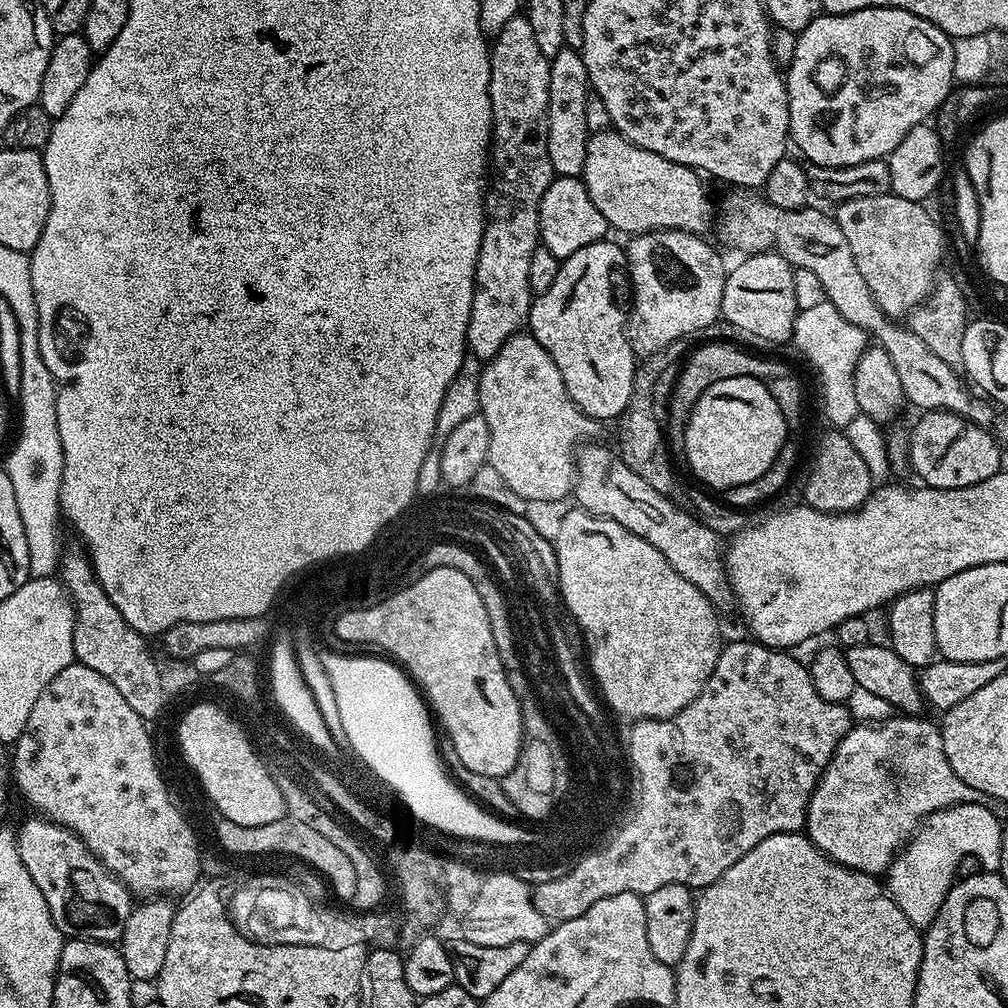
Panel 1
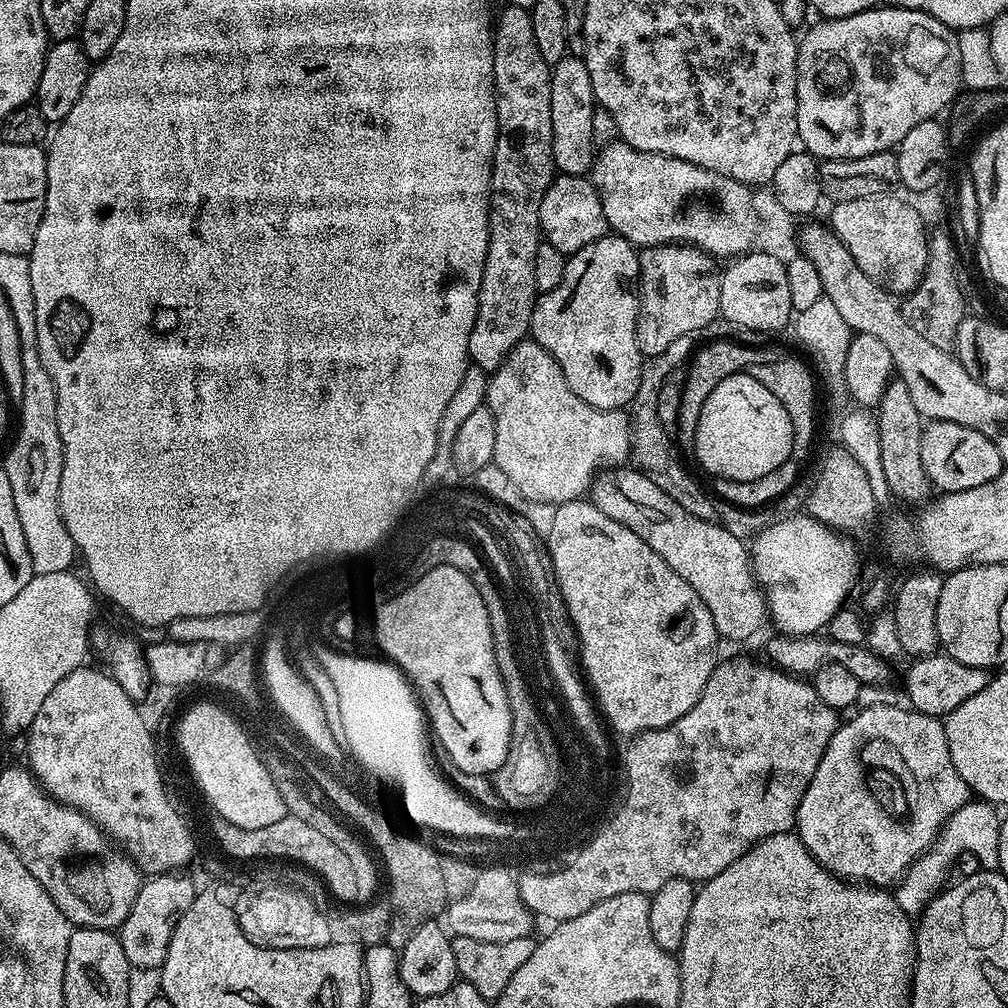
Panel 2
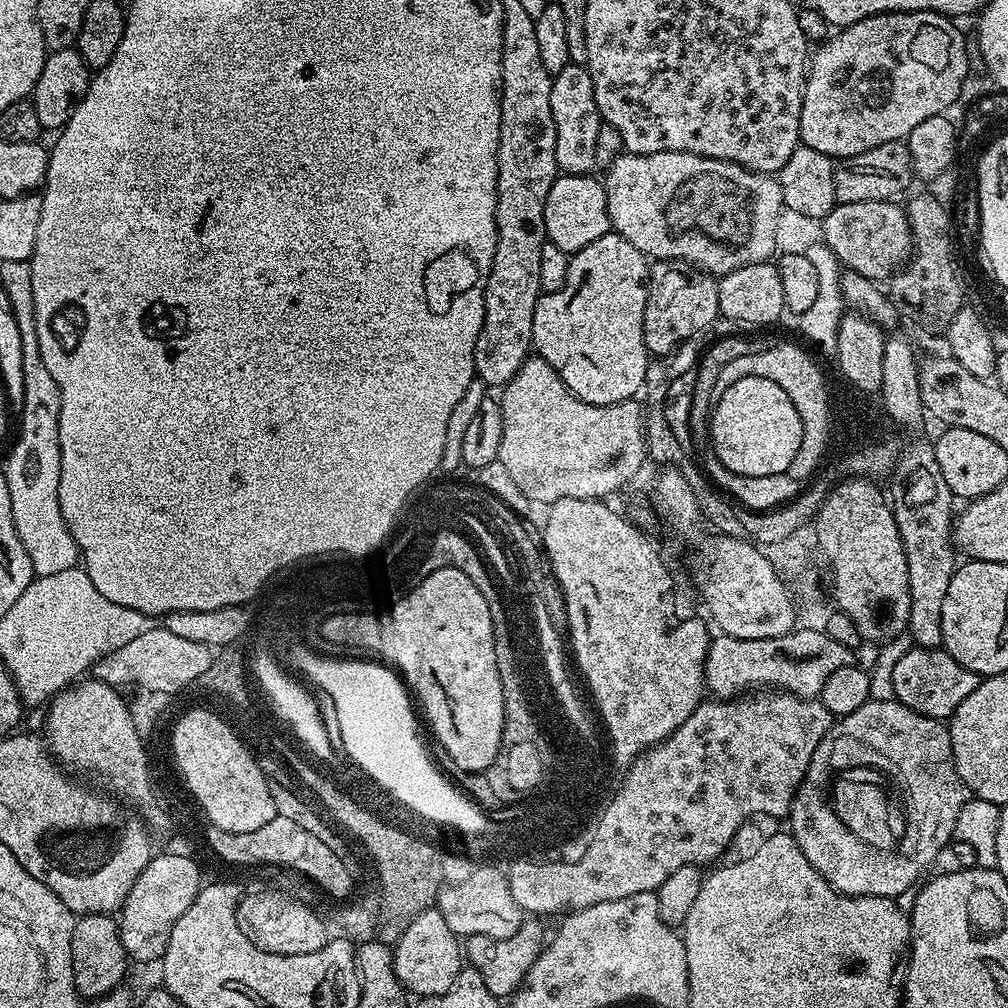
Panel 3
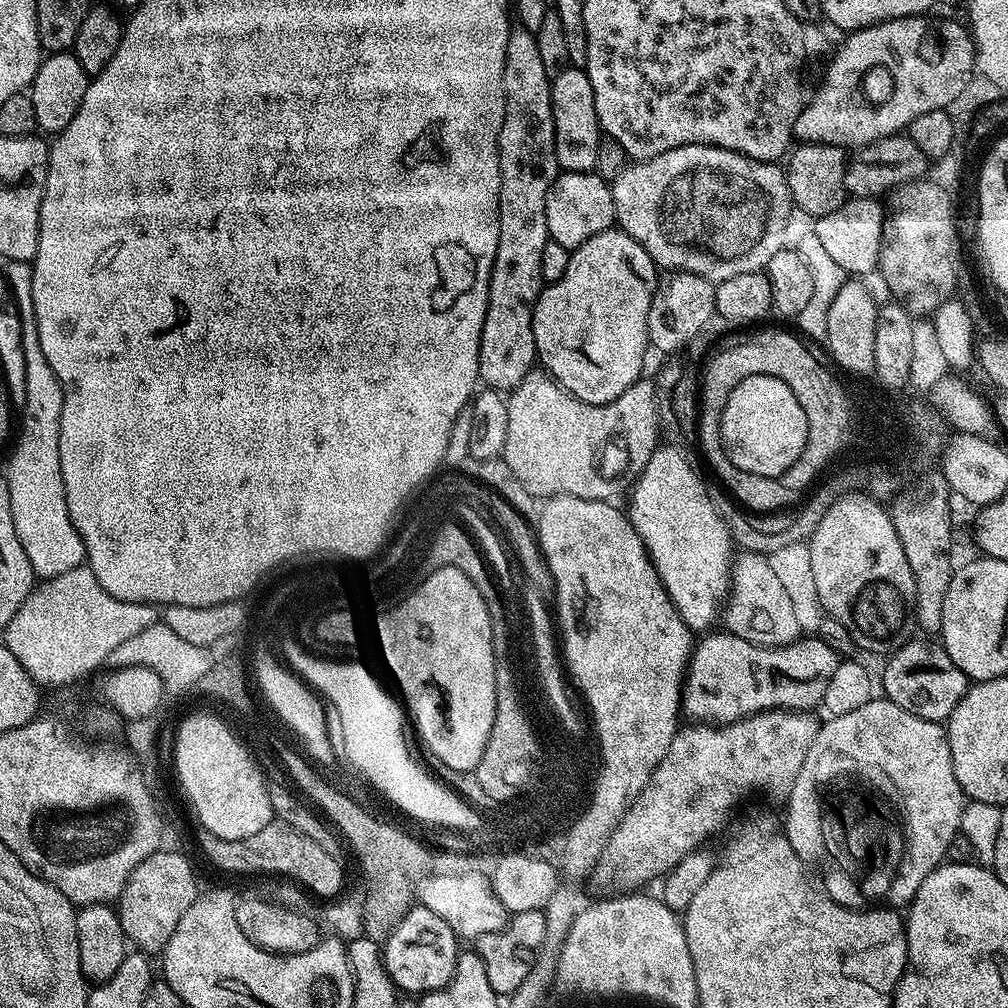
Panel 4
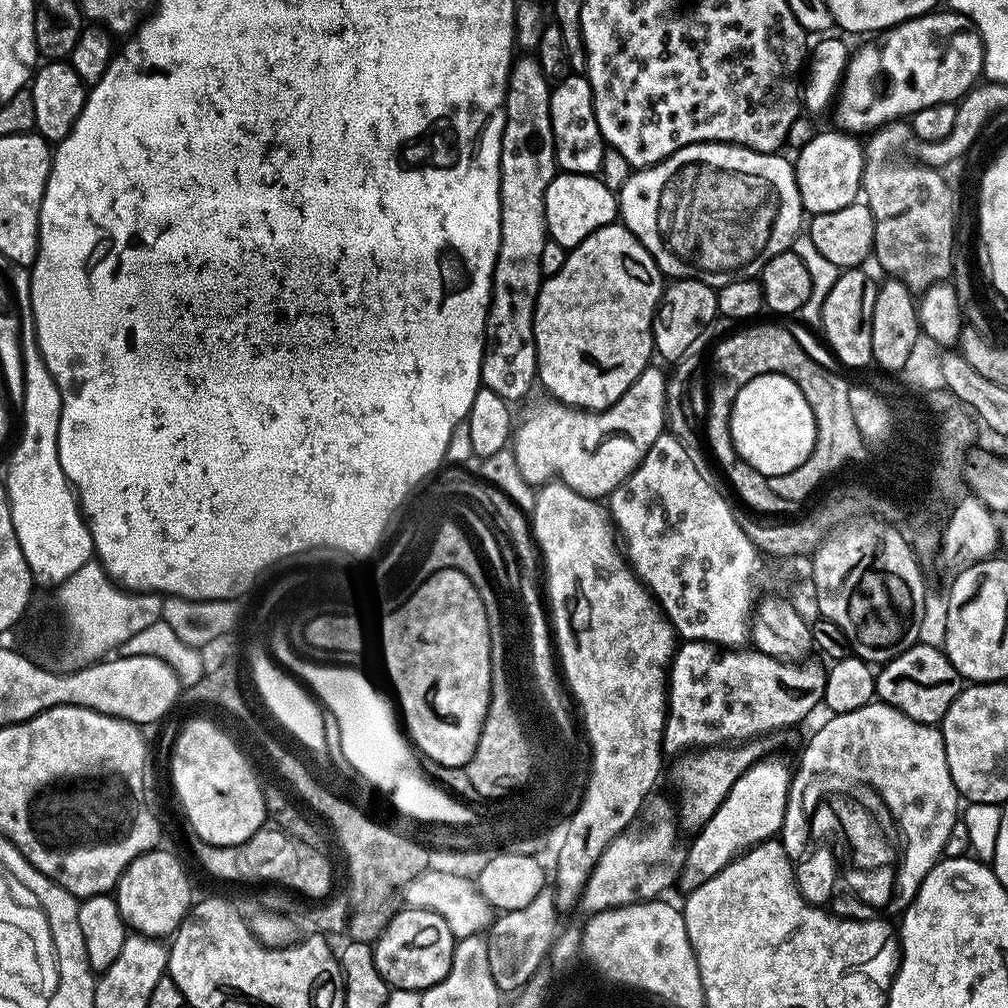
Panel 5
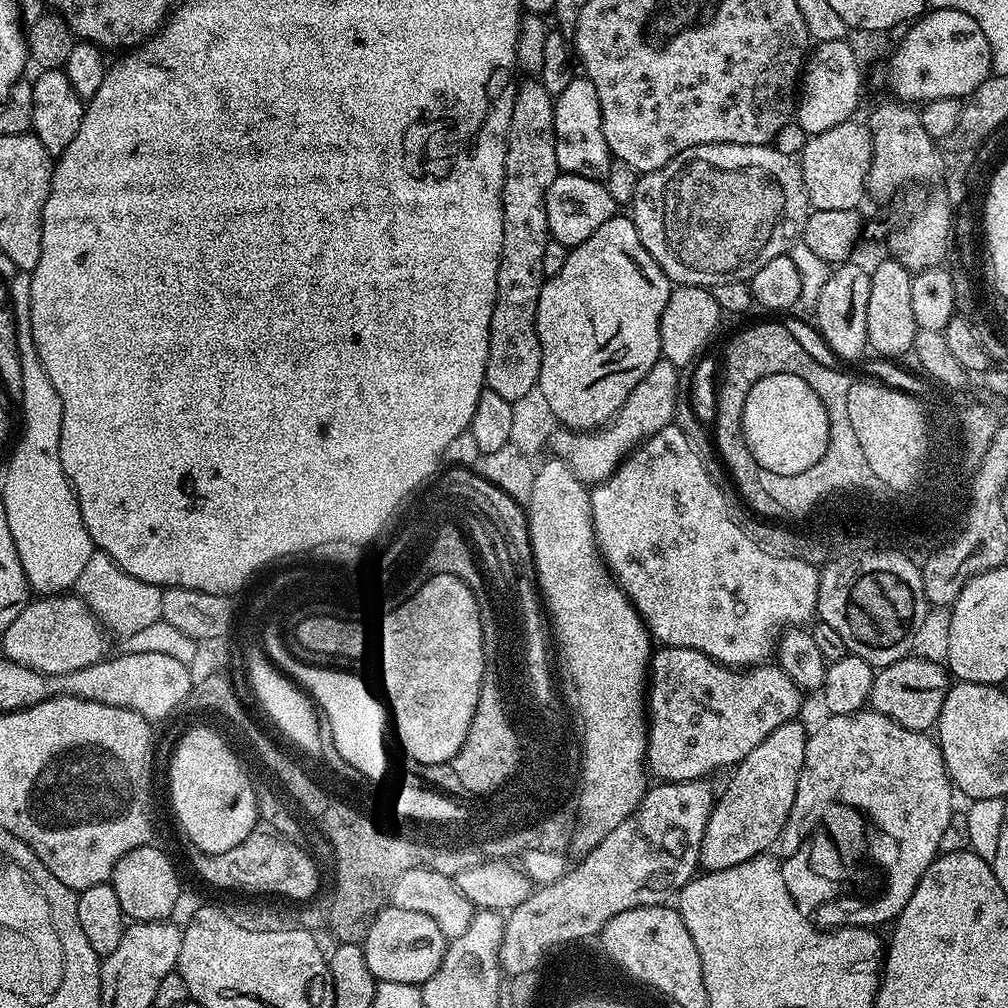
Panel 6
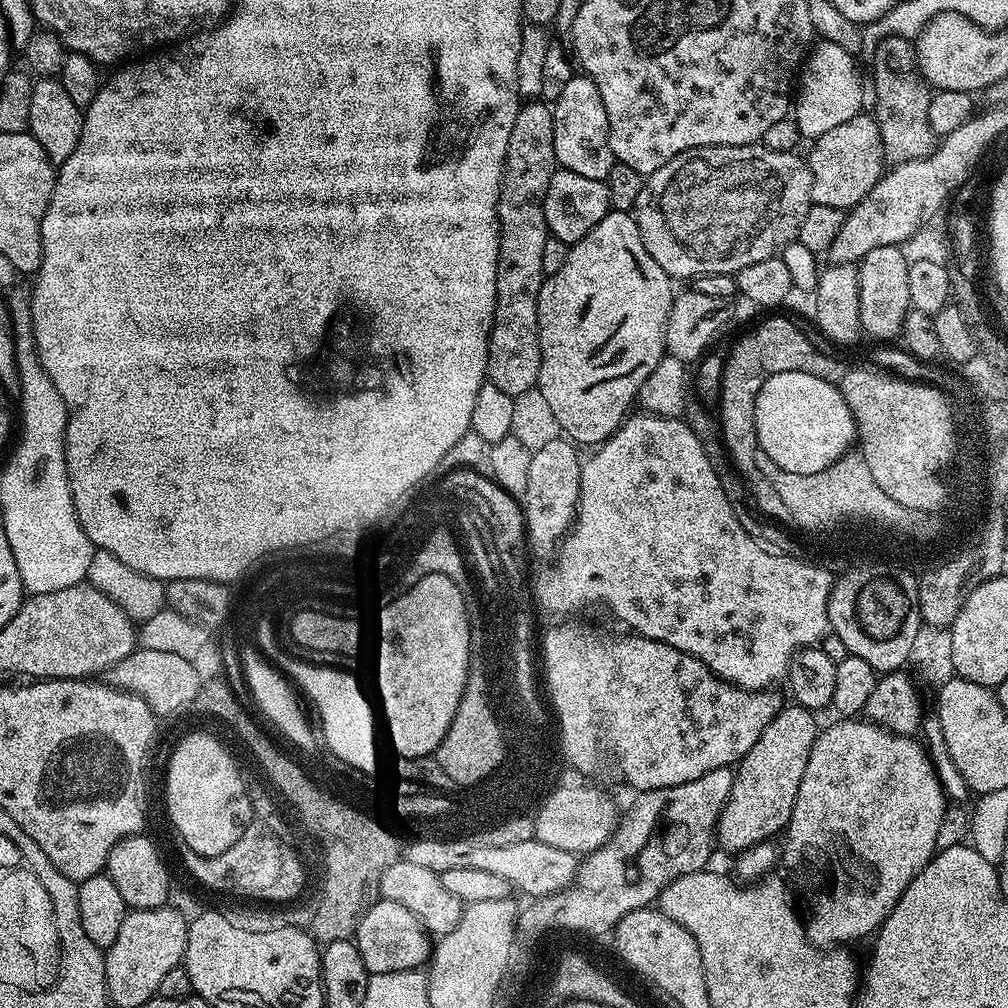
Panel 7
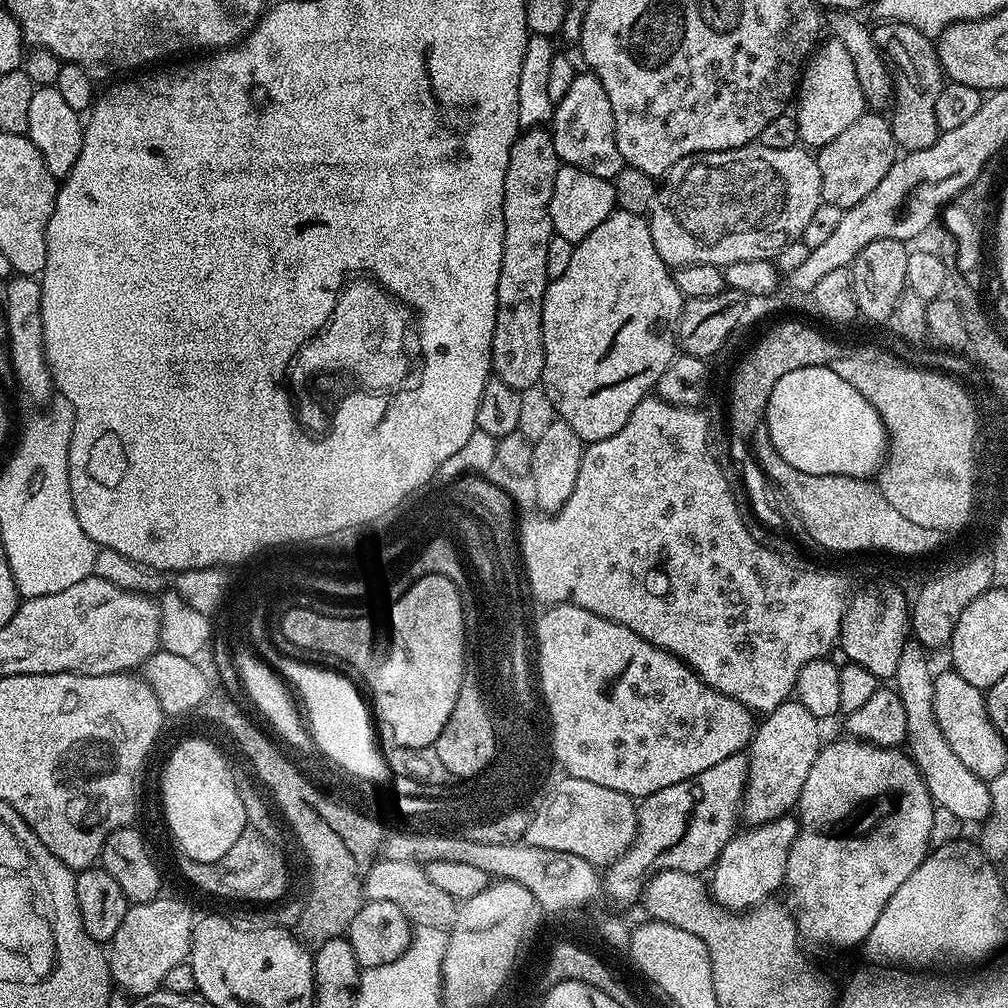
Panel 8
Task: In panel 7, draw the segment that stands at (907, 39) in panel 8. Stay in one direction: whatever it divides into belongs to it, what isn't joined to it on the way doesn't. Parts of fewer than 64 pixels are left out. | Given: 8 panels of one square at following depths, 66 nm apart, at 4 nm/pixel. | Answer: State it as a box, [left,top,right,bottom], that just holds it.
[871,36,938,164]

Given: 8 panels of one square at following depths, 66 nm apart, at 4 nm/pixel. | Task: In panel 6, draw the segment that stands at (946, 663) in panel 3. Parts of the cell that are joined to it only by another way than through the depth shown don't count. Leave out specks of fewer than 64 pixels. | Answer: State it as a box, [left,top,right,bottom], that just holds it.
[869,656,950,732]

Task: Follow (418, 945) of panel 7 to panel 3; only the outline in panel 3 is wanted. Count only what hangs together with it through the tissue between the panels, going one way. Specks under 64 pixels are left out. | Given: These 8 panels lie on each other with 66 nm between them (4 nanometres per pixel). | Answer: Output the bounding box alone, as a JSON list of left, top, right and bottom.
[392,906,462,997]

